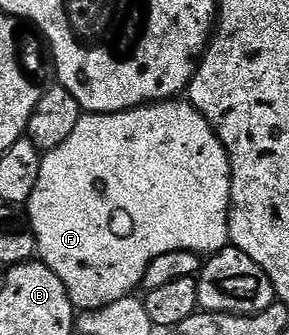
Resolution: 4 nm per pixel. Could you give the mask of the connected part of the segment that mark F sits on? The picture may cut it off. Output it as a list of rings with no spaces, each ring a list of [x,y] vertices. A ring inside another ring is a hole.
[[[182,98],[159,100],[156,104],[142,104],[127,112],[95,112],[84,114],[80,122],[76,122],[76,130],[68,142],[56,146],[56,150],[45,153],[40,166],[40,178],[36,178],[36,190],[32,190],[28,201],[30,208],[29,231],[34,233],[34,241],[38,244],[37,255],[41,263],[47,264],[64,282],[70,291],[70,300],[75,309],[87,310],[108,306],[118,299],[129,297],[141,285],[148,266],[156,258],[173,252],[197,252],[213,254],[221,252],[230,244],[230,159],[220,142],[220,138],[194,105]]]

